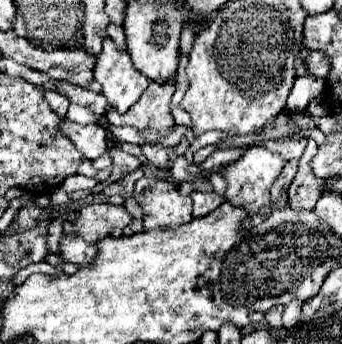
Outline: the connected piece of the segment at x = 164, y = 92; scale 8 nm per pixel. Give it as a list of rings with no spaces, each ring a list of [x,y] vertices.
[[[175,78],[167,82],[149,82],[147,90],[143,92],[141,100],[133,104],[125,114],[119,114],[115,108],[105,112],[109,124],[115,126],[133,126],[137,130],[151,128],[165,136],[173,126],[173,116],[169,112],[169,100],[177,90]]]

